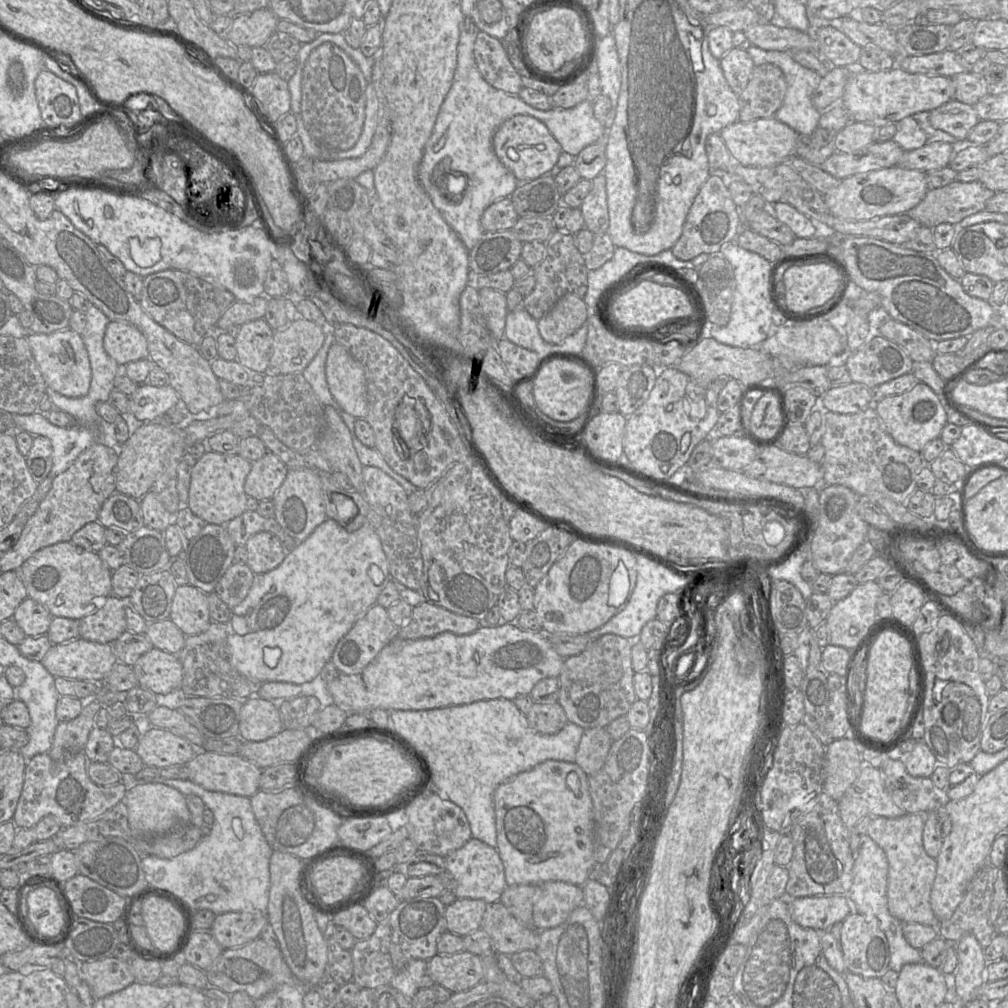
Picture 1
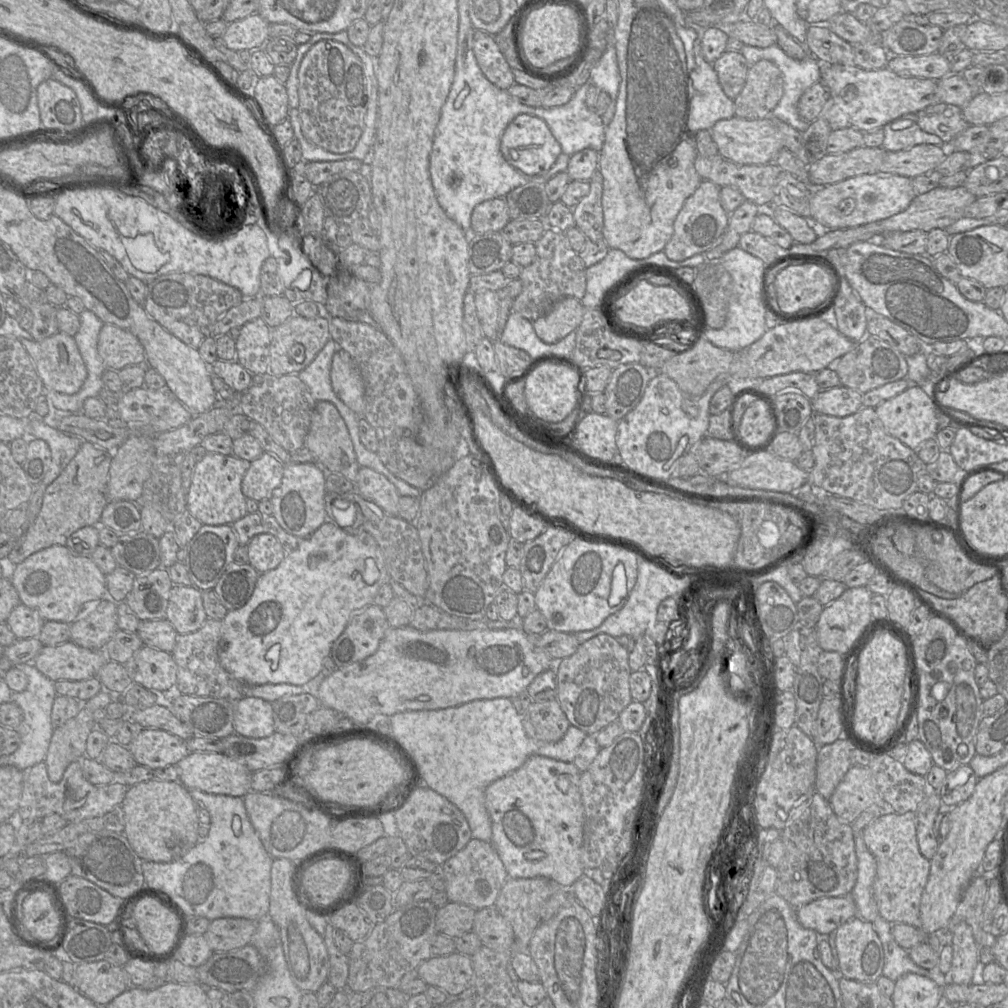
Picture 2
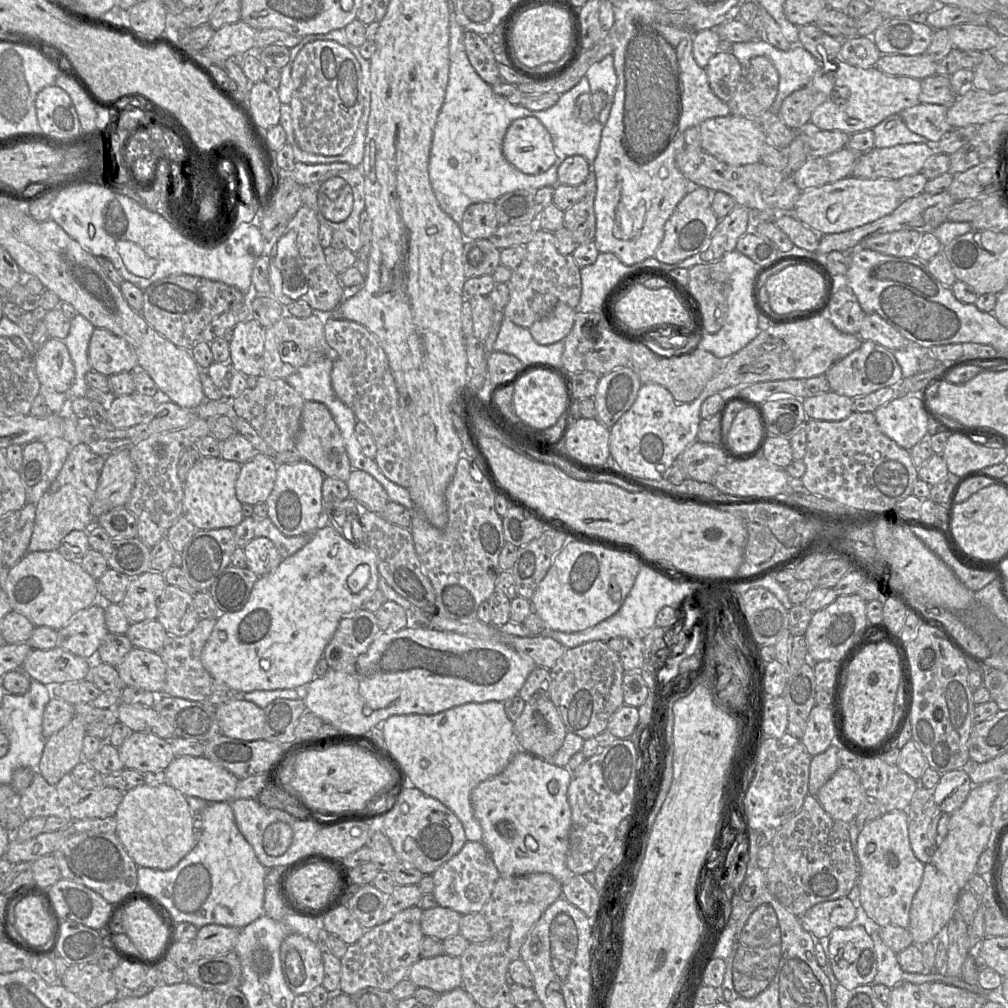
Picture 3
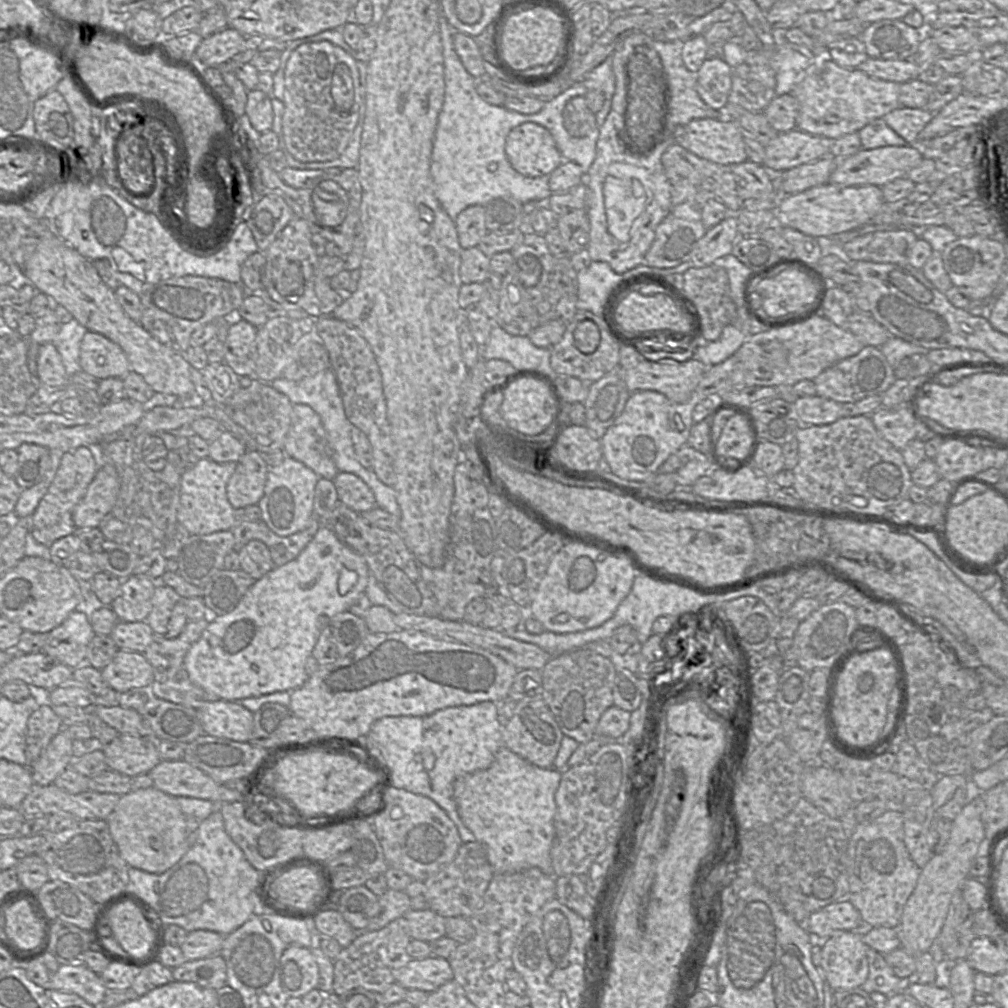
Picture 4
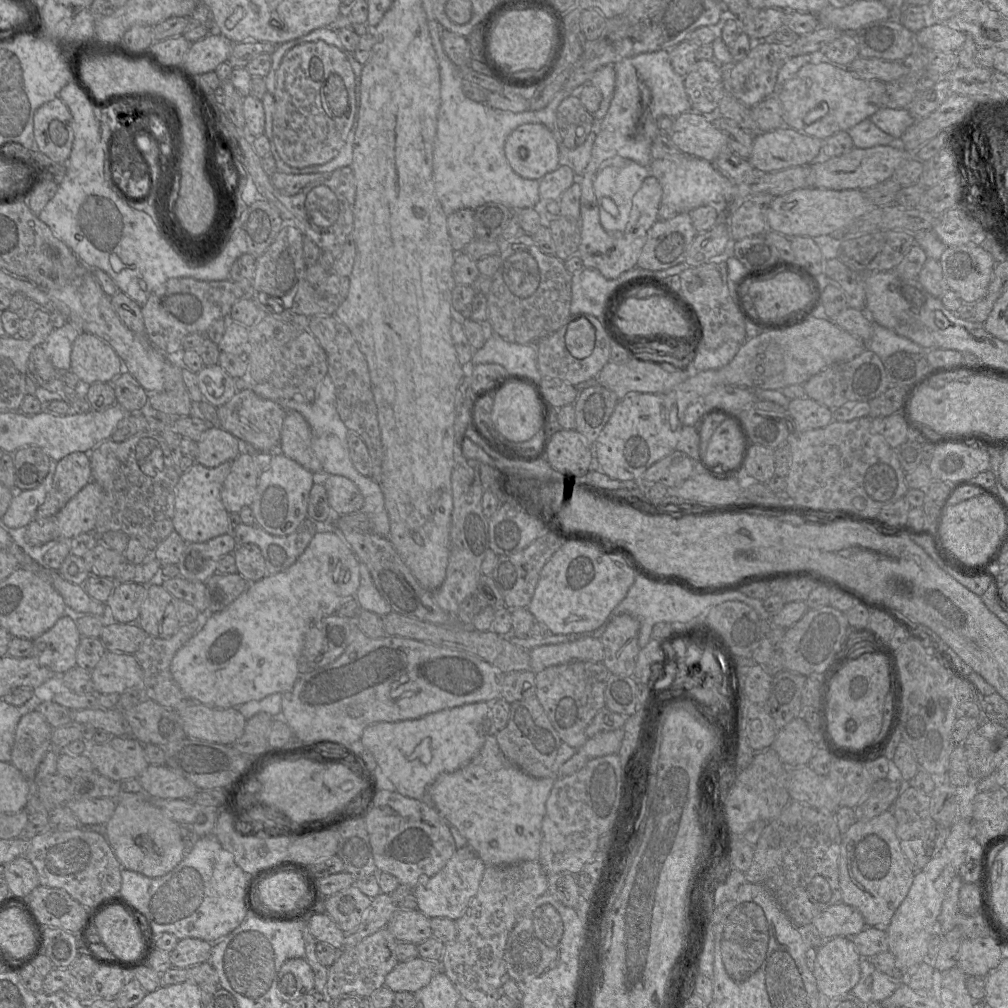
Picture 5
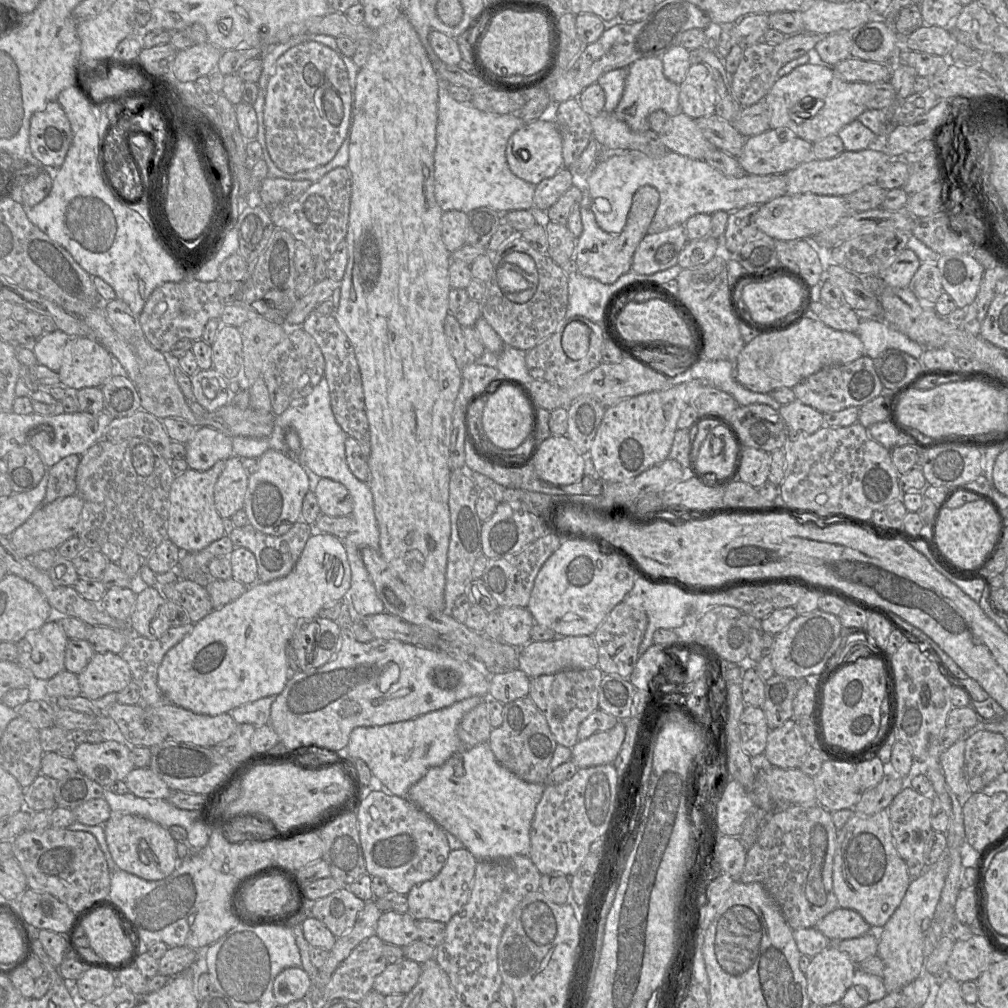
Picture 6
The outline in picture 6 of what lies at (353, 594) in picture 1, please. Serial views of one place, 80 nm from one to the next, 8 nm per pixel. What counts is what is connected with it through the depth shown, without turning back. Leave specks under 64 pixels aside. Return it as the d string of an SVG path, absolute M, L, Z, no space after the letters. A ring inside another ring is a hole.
M312 534L296 562L293 570L285 577L267 582L253 583L248 590L238 599L225 605L220 609L213 610L204 619L195 624L193 631L185 636L178 644L173 646L164 655L157 672L157 683L164 697L168 702L182 707L196 714L216 716L223 713L230 713L235 708L246 703L270 696L278 696L284 689L289 677L290 667L286 656L286 647L300 619L318 617L319 611L324 607L330 607L342 601L351 586L351 568L343 541L331 534Z

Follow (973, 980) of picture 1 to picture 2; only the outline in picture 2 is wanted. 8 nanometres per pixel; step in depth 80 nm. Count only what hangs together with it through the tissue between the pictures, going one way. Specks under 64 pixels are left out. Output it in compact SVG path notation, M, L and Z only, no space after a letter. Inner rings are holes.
M960 922L954 929L952 948L952 982L959 985L971 984L975 969L980 963L979 946L974 939L972 928L966 922Z

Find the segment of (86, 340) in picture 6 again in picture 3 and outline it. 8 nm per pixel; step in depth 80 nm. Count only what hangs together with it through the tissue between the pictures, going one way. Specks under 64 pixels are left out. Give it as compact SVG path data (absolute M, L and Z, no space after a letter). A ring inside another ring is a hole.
M95 328L91 335L88 362L91 370L105 376L138 368L137 355L128 342L103 328Z

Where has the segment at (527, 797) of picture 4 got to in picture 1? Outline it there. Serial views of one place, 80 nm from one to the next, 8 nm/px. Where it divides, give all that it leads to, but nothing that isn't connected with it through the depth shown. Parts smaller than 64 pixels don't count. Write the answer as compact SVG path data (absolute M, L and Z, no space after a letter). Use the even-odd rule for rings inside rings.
M546 760L532 769L521 772L500 784L494 791L493 804L496 819L497 851L504 865L507 886L541 885L547 881L562 881L576 886L582 886L587 881L596 865L594 858L594 811L590 795L589 776L579 765L575 762Z

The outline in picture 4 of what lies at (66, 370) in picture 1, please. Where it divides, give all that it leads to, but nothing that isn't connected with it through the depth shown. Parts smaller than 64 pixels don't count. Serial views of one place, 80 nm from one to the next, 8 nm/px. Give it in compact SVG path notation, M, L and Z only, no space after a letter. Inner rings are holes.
M52 342L40 345L37 357L37 374L41 384L60 387L68 383L62 358Z

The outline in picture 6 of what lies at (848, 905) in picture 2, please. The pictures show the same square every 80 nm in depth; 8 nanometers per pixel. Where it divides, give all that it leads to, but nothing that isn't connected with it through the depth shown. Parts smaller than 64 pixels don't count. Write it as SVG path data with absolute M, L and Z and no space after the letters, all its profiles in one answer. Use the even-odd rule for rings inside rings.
M842 907L824 916L815 928L831 941L857 938L872 931L871 926L857 911Z

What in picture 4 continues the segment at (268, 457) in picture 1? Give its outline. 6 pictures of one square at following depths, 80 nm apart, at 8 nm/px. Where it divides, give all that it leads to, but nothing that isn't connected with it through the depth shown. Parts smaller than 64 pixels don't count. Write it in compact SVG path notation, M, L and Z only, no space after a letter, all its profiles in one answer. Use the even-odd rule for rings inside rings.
M248 450L237 462L227 484L227 497L235 508L257 504L264 495L269 466L263 454Z

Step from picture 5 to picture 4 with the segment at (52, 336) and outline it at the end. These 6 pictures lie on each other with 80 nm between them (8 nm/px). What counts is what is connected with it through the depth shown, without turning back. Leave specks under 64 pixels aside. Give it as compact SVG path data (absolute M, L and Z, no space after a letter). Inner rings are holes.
M76 319L63 324L52 343L61 355L66 373L69 376L81 371L80 345L88 330Z

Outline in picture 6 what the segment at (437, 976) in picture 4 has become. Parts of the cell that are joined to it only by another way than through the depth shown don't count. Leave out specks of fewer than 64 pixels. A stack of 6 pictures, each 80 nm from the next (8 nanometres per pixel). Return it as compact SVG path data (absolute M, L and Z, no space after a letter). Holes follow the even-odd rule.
M401 959L388 964L374 980L373 990L384 996L409 993L421 975L421 964L413 960Z

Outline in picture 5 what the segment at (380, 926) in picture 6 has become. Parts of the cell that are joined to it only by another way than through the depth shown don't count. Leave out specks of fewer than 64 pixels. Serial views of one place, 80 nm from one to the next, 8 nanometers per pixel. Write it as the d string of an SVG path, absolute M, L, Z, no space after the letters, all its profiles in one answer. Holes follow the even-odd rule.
M418 909L411 911L396 910L386 928L398 942L418 945L432 937L430 919Z

